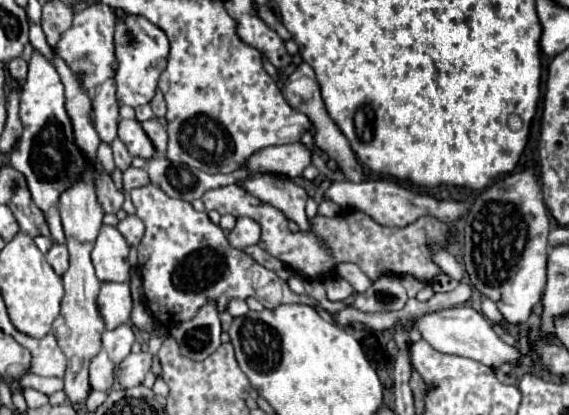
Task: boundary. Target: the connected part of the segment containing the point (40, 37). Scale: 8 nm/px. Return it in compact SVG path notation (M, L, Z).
M30 25L30 43L32 43L32 47L34 47L42 57L46 57L48 61L54 59L54 49L48 45L42 27L38 27L38 25Z

